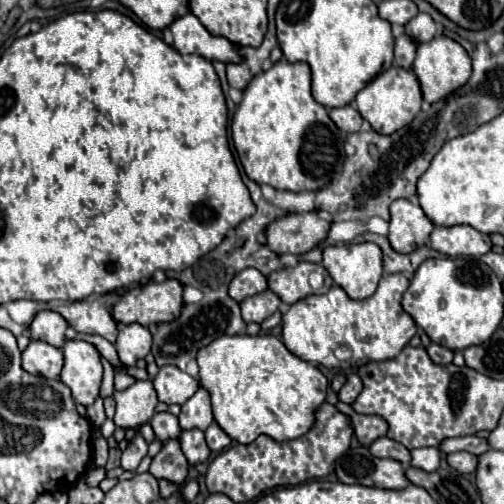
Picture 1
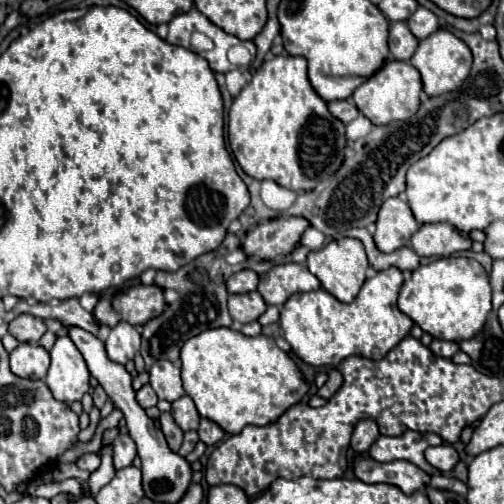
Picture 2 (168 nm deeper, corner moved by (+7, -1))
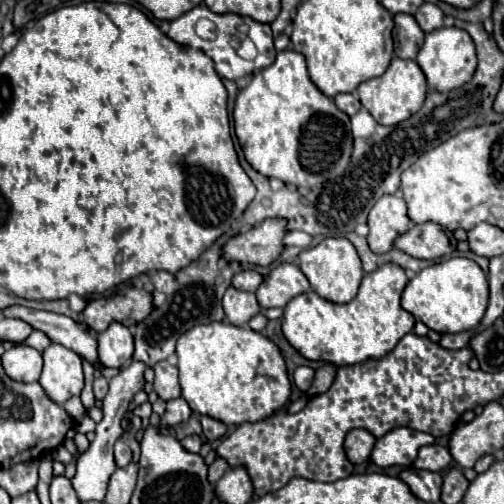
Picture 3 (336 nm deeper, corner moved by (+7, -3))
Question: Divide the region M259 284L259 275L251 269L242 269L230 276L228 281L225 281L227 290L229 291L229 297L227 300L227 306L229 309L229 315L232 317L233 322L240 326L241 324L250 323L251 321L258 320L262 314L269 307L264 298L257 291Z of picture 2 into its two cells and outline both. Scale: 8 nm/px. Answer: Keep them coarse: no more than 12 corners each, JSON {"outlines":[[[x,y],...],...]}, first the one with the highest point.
{"outlines":[[[242,269],[225,285],[229,294],[257,290],[259,275]],[[257,290],[229,294],[238,326],[258,320],[269,307]]]}

